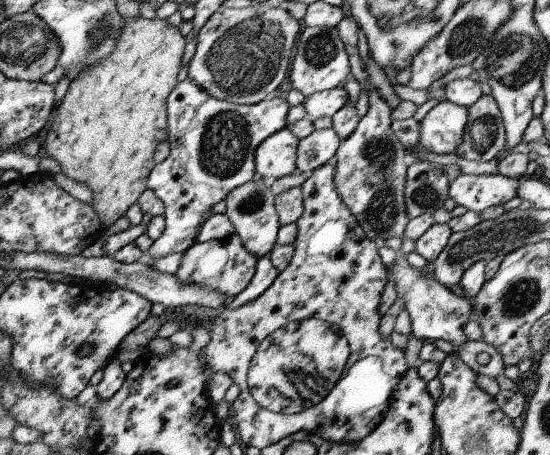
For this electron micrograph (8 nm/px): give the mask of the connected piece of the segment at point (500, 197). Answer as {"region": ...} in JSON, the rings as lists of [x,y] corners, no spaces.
{"region":[[[461,173],[449,183],[448,196],[468,211],[480,213],[489,207],[503,205],[519,196],[521,180],[495,173],[464,175]]]}

